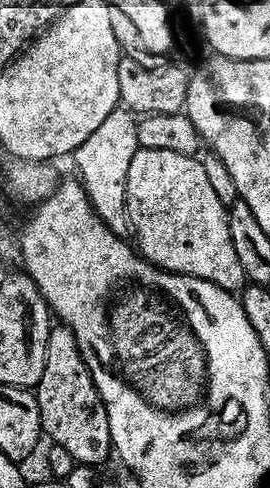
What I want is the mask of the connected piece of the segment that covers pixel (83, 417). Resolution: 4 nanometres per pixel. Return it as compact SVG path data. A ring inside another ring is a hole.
M62 326L51 329L45 350L45 370L41 370L41 378L33 391L41 410L43 436L49 438L51 444L68 451L76 464L100 466L106 462L107 455L110 457L113 452L109 418L74 338Z

